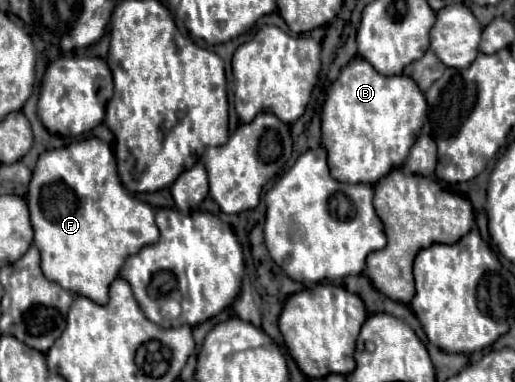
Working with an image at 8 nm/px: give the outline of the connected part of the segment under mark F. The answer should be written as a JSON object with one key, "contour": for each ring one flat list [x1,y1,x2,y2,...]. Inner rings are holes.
{"contour":[[94,136,40,154,26,200,34,226,34,244,40,250,40,266,44,276,60,284,64,290,86,296,96,304,108,302,108,286,118,276,126,256,136,254,142,246,154,244,158,240,153,207,138,200,122,186,116,174,113,149,104,140]]}

